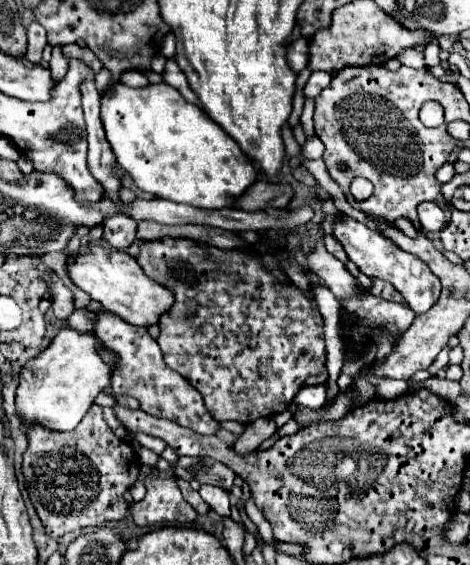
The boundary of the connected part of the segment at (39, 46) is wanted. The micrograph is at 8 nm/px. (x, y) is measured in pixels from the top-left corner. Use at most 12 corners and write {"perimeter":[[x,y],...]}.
{"perimeter":[[38,21],[28,25],[26,59],[40,63],[46,29]]}

